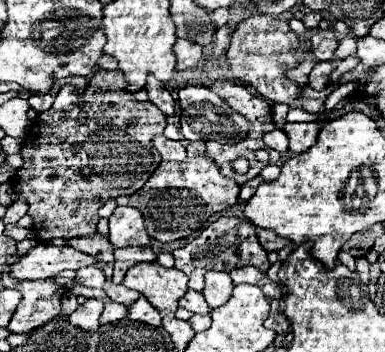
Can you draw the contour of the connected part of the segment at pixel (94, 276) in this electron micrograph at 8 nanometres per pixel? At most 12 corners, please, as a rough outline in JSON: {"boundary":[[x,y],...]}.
{"boundary":[[95,265],[79,269],[73,283],[101,289],[105,275]]}

